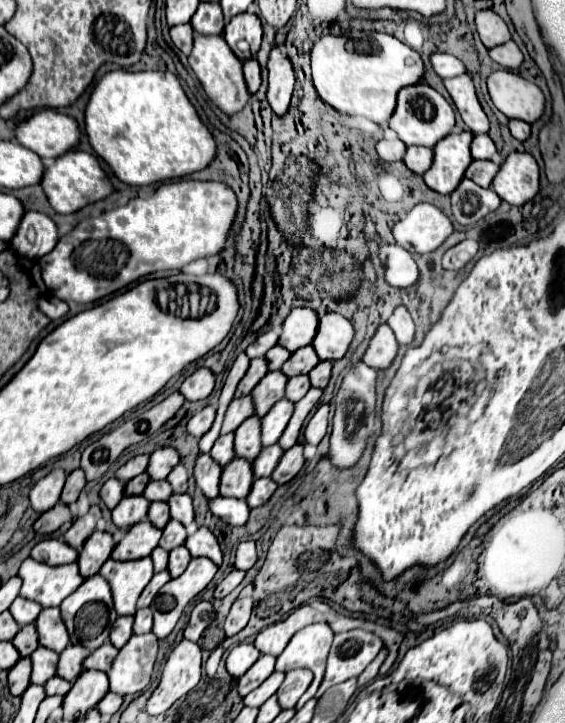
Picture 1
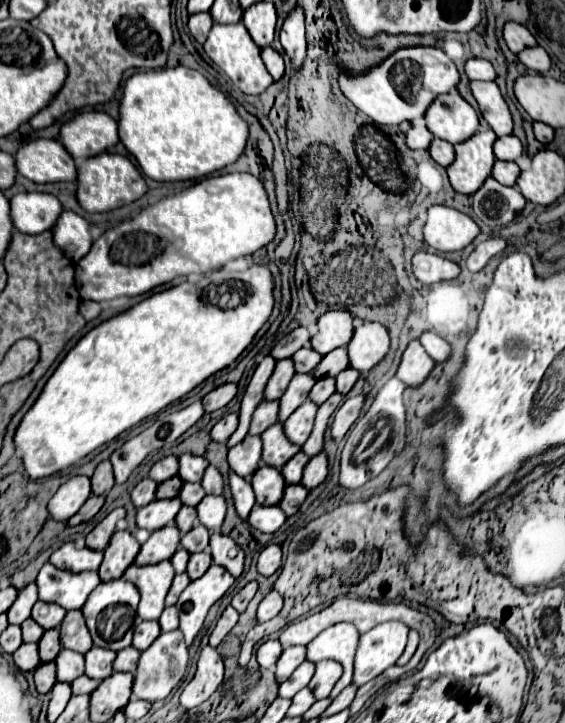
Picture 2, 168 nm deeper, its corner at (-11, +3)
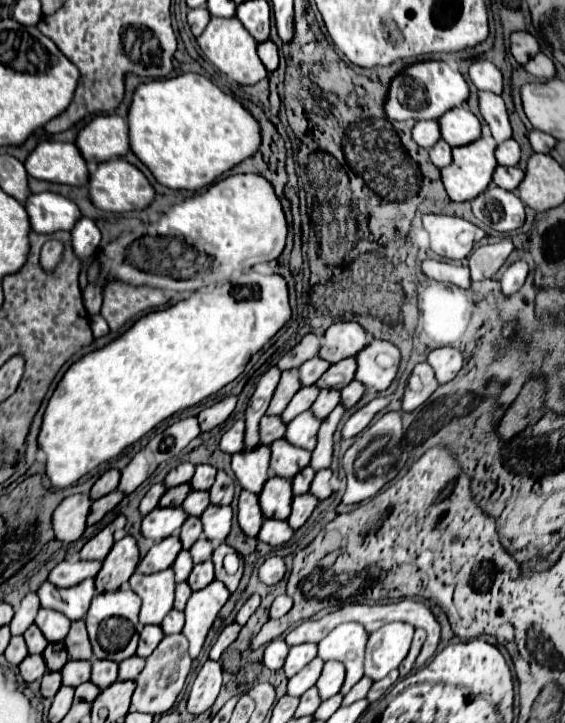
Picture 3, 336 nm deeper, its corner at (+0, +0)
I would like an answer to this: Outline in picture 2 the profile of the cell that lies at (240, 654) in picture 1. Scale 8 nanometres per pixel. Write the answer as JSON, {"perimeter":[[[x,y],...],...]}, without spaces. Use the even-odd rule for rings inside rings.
{"perimeter":[[[266,640],[264,644],[260,644],[260,648],[256,650],[256,660],[262,668],[276,668],[276,662],[282,654],[282,644],[278,640]]]}

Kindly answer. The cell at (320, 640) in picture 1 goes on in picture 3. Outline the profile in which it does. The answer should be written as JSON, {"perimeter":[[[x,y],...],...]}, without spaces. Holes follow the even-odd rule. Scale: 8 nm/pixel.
{"perimeter":[[[343,623],[317,643],[317,657],[345,663],[345,683],[341,695],[363,677],[363,651],[369,633],[359,623]]]}

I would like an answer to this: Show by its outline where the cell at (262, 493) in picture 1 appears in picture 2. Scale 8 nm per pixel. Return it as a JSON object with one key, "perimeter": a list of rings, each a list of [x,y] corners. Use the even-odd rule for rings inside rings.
{"perimeter":[[[290,484],[284,492],[284,500],[280,502],[280,508],[288,514],[288,516],[294,516],[296,510],[300,508],[300,504],[306,500],[308,496],[308,488],[304,488],[302,484]]]}

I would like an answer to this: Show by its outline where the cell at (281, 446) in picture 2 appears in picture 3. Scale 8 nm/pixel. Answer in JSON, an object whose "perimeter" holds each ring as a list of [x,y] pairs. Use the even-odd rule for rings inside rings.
{"perimeter":[[[277,439],[269,445],[271,449],[271,471],[277,475],[277,477],[285,477],[285,479],[291,479],[301,467],[309,465],[309,459],[311,459],[311,453],[305,451],[305,449],[299,449],[291,443],[287,443],[285,439]]]}

